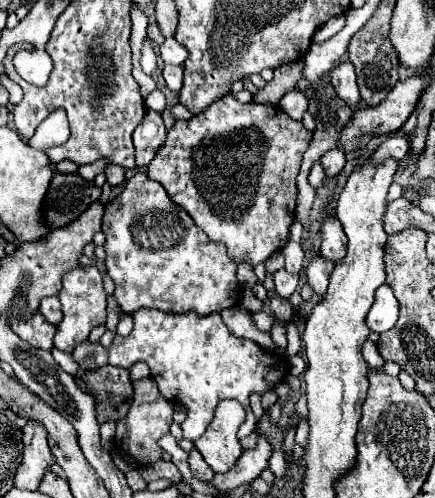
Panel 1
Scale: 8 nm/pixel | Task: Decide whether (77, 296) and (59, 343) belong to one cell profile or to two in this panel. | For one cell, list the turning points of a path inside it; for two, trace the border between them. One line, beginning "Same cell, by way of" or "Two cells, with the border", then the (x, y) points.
Same cell, by way of (80, 321)

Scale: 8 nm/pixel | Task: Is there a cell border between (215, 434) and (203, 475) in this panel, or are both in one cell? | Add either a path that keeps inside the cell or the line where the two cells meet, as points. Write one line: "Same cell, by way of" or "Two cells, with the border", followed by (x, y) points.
Two cells, with the border (195, 448), (202, 454), (204, 461), (206, 461), (206, 463), (212, 468), (212, 471), (214, 471), (215, 474)

